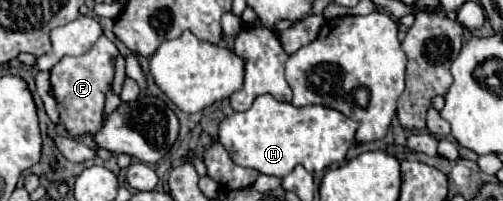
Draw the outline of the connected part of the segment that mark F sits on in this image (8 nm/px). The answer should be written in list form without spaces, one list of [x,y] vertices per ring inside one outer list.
[[[104,35],[92,45],[92,49],[80,57],[62,57],[50,71],[50,85],[56,95],[62,123],[72,137],[84,133],[96,133],[104,117],[104,95],[114,77],[114,59],[118,55],[116,45]]]

